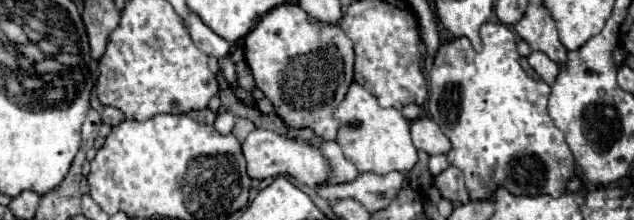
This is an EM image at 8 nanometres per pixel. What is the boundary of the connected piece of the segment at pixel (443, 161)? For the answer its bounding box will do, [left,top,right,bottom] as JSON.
[428,155,450,177]

